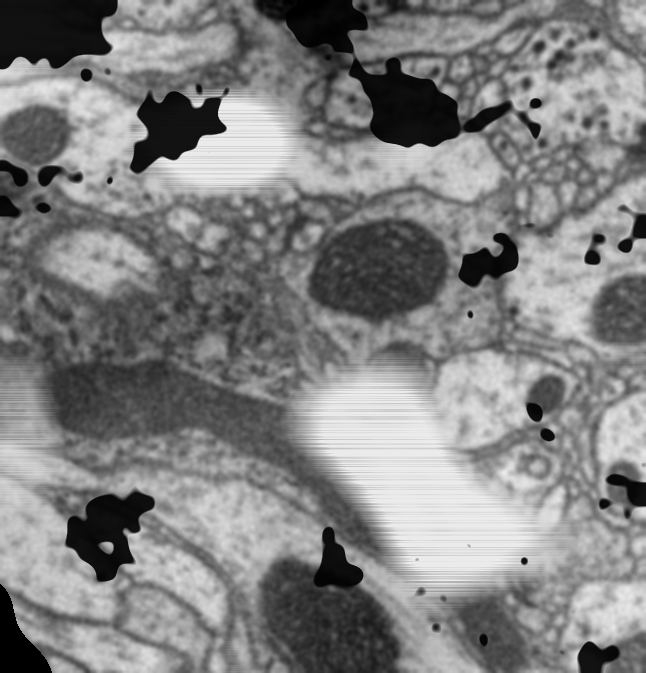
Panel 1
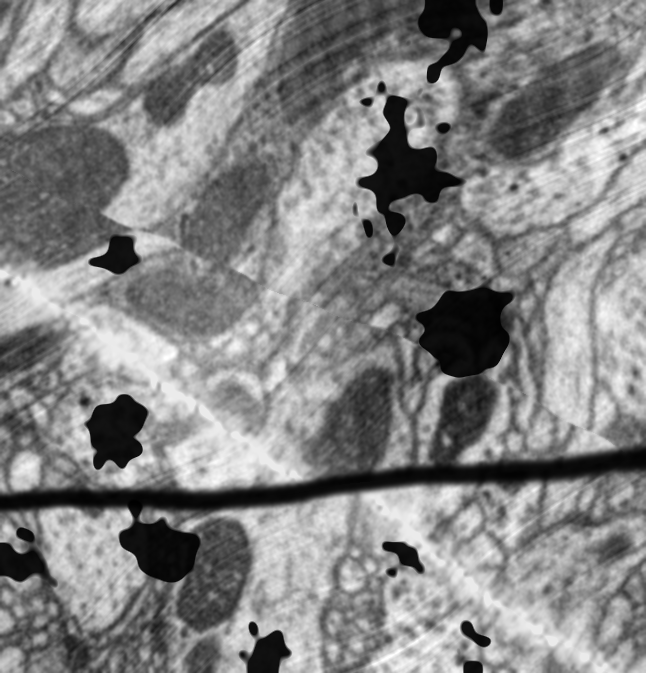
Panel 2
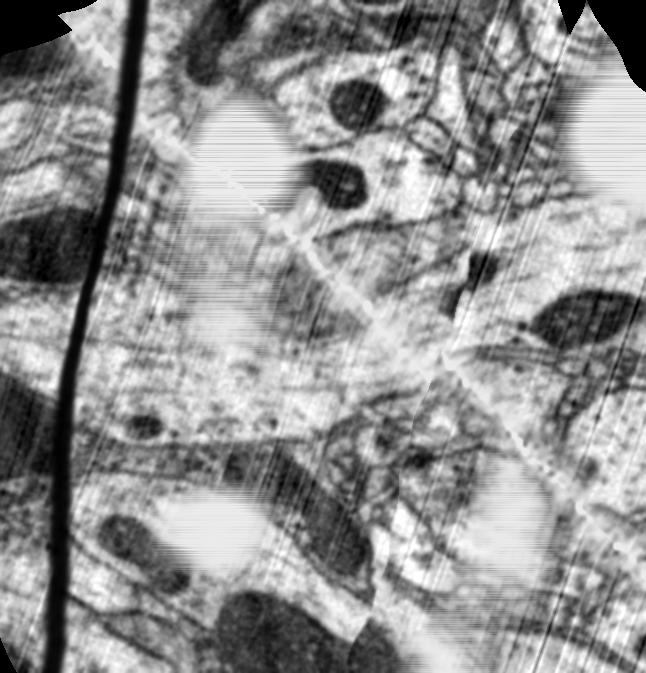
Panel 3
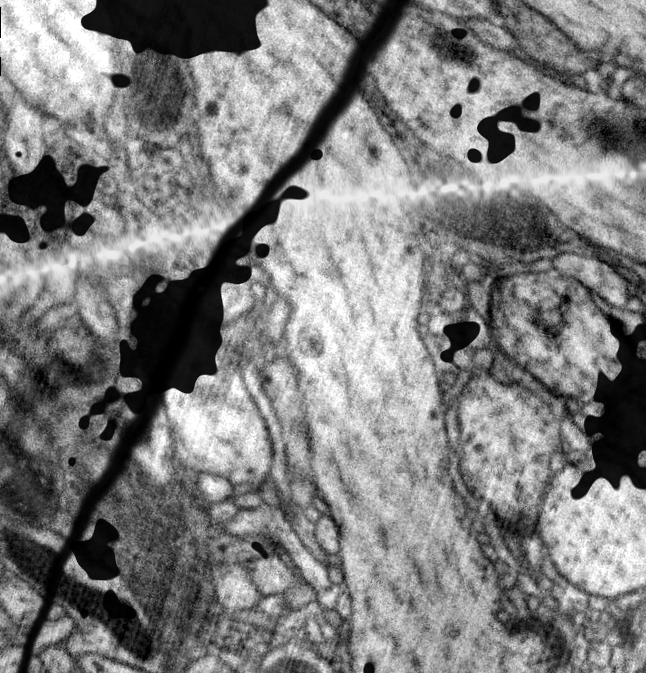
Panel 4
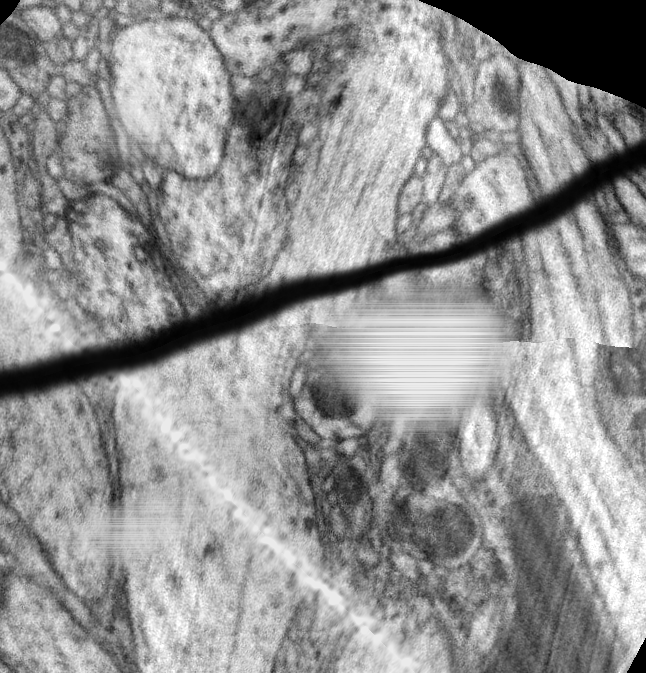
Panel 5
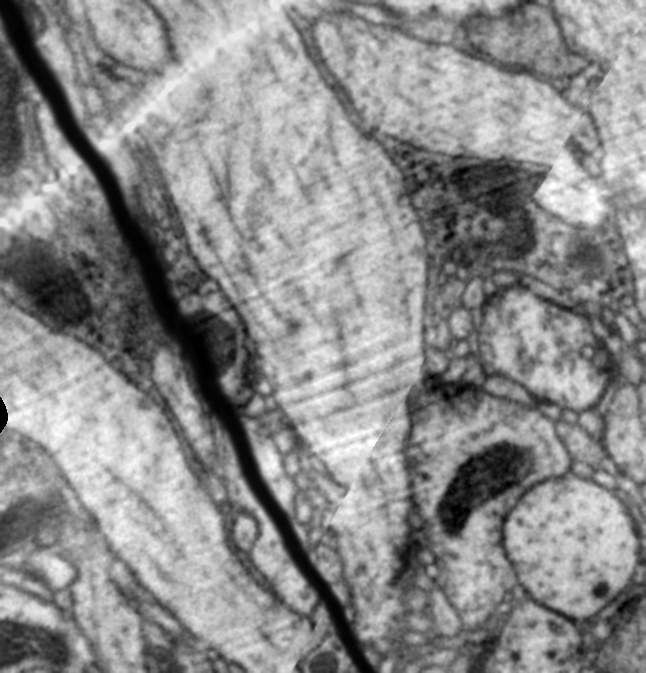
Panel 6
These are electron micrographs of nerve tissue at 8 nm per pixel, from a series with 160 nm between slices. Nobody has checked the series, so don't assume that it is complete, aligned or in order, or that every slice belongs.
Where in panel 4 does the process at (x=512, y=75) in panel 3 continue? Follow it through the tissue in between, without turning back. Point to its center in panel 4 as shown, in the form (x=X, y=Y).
(x=232, y=587)

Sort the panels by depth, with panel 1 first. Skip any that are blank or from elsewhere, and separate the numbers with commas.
1, 2, 3, 4, 5, 6

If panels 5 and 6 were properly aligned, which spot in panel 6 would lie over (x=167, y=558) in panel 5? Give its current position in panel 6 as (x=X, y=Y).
(x=297, y=98)

